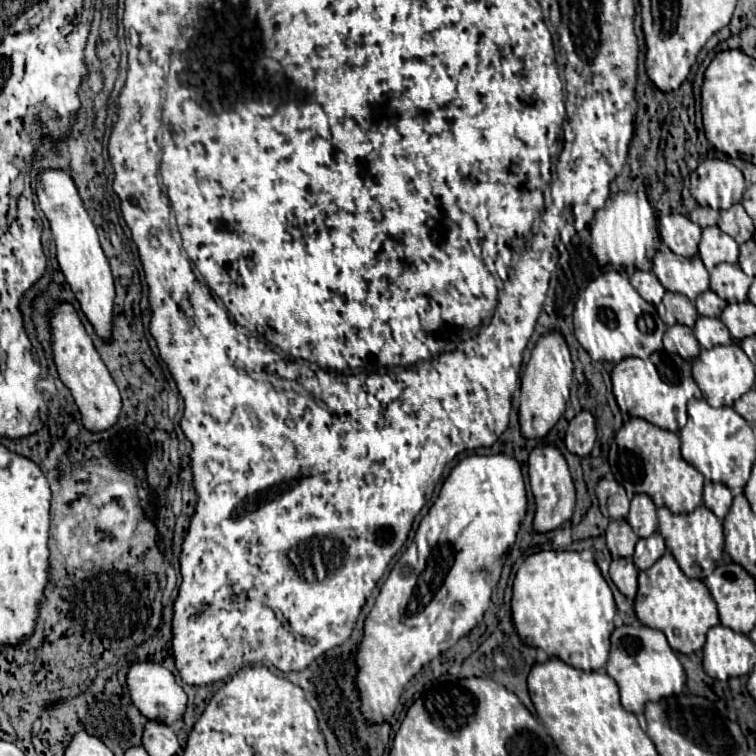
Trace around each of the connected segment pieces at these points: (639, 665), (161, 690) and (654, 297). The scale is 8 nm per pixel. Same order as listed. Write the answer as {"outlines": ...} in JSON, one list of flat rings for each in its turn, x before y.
{"outlines":[[[624,625,614,629,606,673,616,681,622,707,630,713,642,713,646,703,682,693,688,681,684,665,670,649,664,633,646,625]],[[136,663,130,667,128,671,128,687,130,687,130,697,134,701,134,705,138,707,138,711,156,723,164,723,164,725,172,725,174,721,180,721,184,711,186,711,186,693,184,689,176,683,174,675,158,665,158,663]],[[636,271,630,277,630,281,632,281,632,287,652,305,658,305,666,293,666,289,660,285,658,277,650,271]]]}

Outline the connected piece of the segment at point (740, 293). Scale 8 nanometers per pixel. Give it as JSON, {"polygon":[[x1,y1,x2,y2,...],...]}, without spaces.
{"polygon":[[720,263,710,273,710,289,728,303,746,301,750,285,752,279,738,265]]}

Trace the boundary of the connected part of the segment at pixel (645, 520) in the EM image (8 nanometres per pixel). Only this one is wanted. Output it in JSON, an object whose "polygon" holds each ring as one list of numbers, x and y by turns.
{"polygon":[[636,495,630,503,630,513,628,513,626,521,632,525,632,529,638,537,642,537,642,539,650,537,658,527,656,507,654,507,652,499,648,495]]}

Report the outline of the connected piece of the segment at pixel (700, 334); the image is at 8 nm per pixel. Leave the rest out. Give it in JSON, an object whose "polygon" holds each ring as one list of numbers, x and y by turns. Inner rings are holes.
{"polygon":[[698,317,696,325,694,325,694,335,704,349,712,349,714,345,730,345,732,343,730,333,720,319]]}

